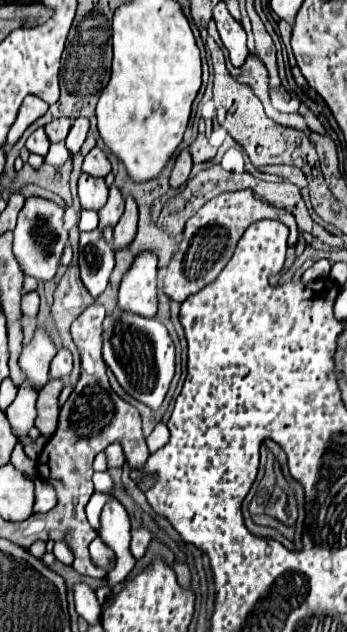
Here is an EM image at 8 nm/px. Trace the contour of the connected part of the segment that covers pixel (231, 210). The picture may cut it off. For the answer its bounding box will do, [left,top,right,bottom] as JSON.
[164,189,298,303]

